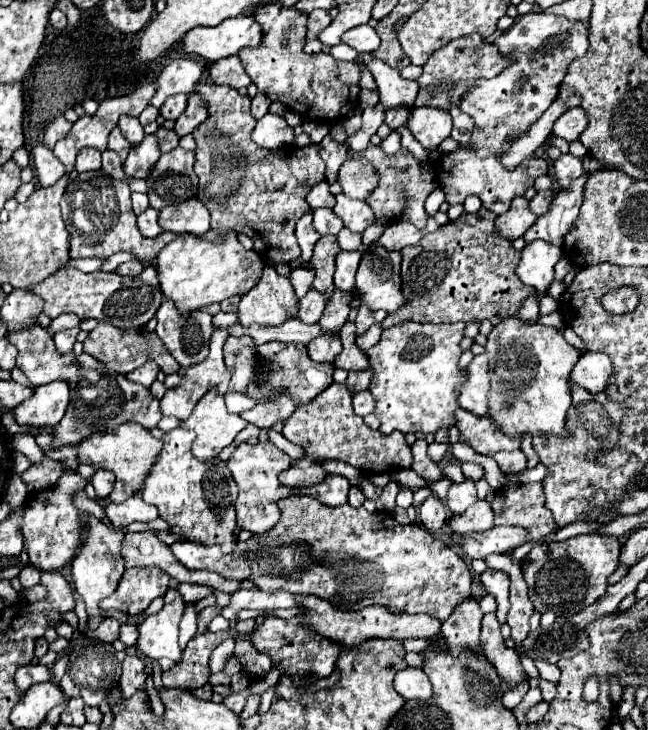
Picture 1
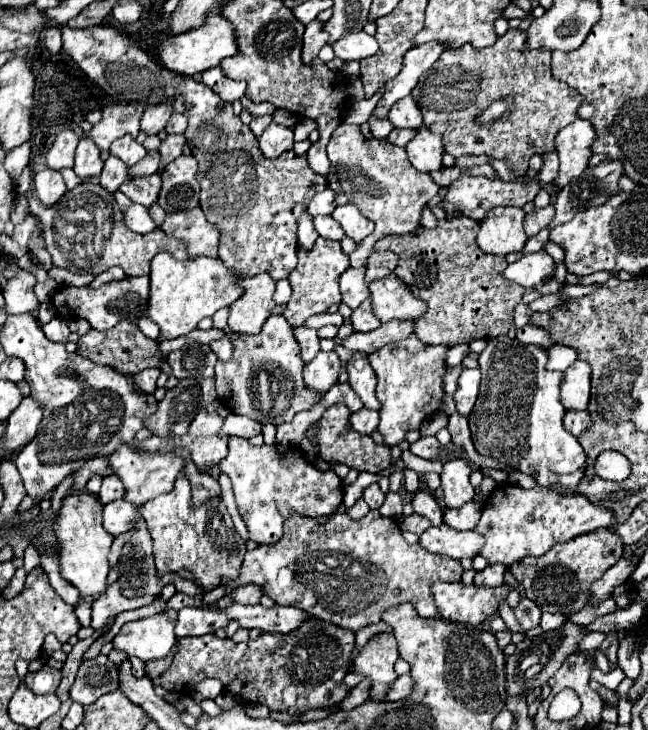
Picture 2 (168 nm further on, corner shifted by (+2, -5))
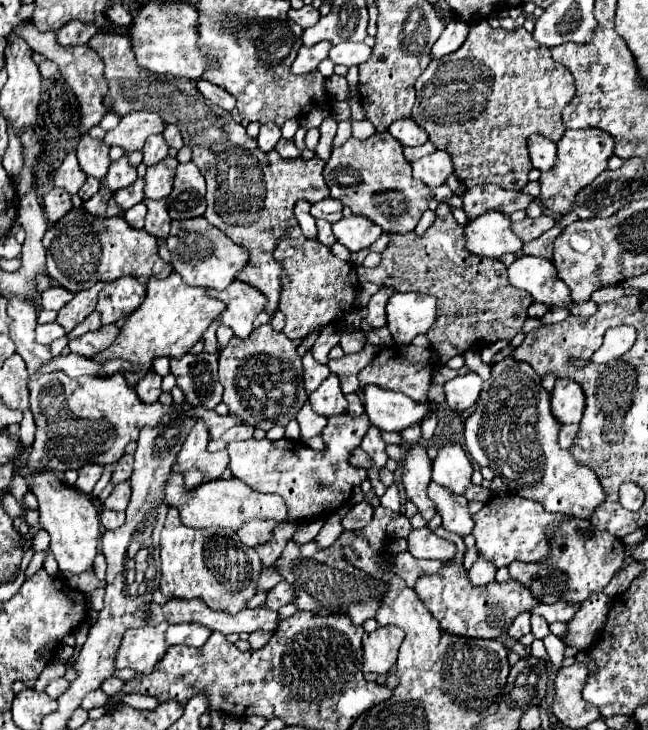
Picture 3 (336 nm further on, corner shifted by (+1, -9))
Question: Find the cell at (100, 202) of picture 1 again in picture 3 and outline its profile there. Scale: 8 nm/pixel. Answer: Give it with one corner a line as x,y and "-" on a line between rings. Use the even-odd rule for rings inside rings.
73,208
61,222
49,226
43,236
43,246
47,250
49,276
73,294
87,290
97,282
113,282
121,276
135,276
141,284
147,284
151,276
167,278
173,272
173,266
165,264
157,254
157,240
151,238
151,234
127,226
119,216
93,218
81,208

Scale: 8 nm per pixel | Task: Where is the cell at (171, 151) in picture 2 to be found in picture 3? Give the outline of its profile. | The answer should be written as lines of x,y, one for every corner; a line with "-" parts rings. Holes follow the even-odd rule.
169,156
167,160
159,162
159,166
147,168
147,174
145,174
145,198
159,200
159,198
167,198
171,194
177,164
179,164
177,158

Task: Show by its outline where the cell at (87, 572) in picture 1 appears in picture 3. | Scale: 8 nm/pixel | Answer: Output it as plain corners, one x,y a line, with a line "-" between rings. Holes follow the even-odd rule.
49,470
33,474
33,478
29,480
29,490
37,496
39,502
39,522
29,526
33,537
40,529
49,532
51,552
59,564
59,570
69,570
73,574
91,570
101,538
101,522
95,504
79,490
73,490
73,486
67,486

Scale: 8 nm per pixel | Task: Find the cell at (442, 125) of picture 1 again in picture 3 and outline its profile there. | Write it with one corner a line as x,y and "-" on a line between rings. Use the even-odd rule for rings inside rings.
437,150
417,162
413,166
413,178
421,180
429,188
437,188
447,182
447,178
453,174
453,162
451,156
443,150

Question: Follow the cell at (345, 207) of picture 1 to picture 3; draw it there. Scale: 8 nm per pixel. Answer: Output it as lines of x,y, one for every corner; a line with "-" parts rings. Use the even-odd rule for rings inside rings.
349,216
333,224
333,234
349,252
359,252
369,248
383,234
383,230
363,216

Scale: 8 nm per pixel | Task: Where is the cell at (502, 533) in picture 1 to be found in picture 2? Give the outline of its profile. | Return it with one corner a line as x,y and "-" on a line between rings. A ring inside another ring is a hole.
440,524
436,528
428,528
420,536
420,544
434,554
462,560
462,558
478,556
486,544
486,536
478,534
476,530
460,532
460,530
452,530
446,524

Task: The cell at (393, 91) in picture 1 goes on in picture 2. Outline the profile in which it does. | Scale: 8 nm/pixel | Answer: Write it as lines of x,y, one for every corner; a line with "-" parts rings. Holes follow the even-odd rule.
406,96
392,106
388,120
396,128
414,128
416,130
416,126
422,124
422,114
420,114
416,102
412,100
412,96

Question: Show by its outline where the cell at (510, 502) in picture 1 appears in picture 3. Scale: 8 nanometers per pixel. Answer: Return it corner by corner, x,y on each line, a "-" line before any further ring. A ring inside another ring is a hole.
505,494
505,496
493,496
485,506
473,516
473,536
477,540
477,550
491,560
497,568
509,566
515,560
521,562
539,562
547,554
547,532
545,526
551,522
563,522
567,516
563,514
549,514
539,506
535,500
521,498
517,494

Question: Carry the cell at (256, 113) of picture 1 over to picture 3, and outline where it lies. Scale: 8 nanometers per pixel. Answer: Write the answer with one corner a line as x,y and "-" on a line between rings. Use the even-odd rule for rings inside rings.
267,122
267,126
261,126
261,132
259,132
257,142
259,142
259,148
263,152
271,152
275,148
275,144
279,142
279,138
281,138
279,126
275,126
273,122

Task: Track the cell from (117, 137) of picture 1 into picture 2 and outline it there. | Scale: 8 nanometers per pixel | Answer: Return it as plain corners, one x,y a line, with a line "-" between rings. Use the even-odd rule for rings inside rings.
110,154
110,158
104,162
104,170
100,174
100,184
108,190
108,192
116,192
118,184
122,184
128,176
128,166
120,162
120,158
114,158
114,154

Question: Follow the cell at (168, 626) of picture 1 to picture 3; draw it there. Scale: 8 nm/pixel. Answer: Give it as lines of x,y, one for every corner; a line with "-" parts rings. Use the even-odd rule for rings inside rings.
163,622
159,626
141,626
127,630
123,634
123,642
119,646
119,658
115,666
129,668
137,674
151,672
167,650
167,642
163,638
167,626
169,624

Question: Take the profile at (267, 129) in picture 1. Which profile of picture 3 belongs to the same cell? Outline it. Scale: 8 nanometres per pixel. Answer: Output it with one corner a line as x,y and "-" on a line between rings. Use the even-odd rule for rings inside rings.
281,138
281,140
277,142
275,150
277,150
283,158
299,158
299,156
301,156
301,150
297,150
295,142
293,142
293,140
285,140
285,138

